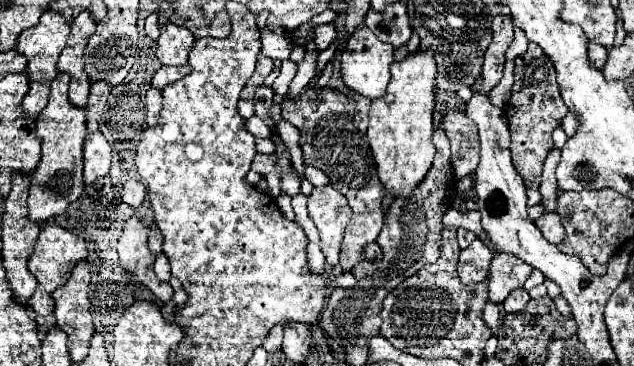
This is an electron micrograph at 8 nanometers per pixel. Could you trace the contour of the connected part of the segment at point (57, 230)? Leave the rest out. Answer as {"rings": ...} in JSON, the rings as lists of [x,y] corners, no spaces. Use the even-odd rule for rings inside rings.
{"rings":[[[48,221],[40,235],[38,241],[34,245],[34,253],[28,261],[28,269],[34,273],[34,277],[38,279],[38,289],[34,291],[34,295],[30,297],[28,305],[38,313],[38,315],[50,315],[54,311],[54,301],[52,301],[52,291],[58,289],[66,279],[64,279],[64,271],[66,269],[74,269],[78,261],[84,261],[88,257],[88,247],[86,241],[80,235],[74,235],[72,231],[56,225],[54,221]]]}

